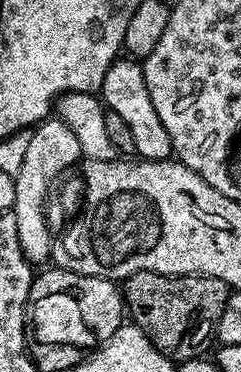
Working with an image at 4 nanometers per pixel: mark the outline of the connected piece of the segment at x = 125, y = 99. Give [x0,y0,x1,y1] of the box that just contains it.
[98,56,173,162]

